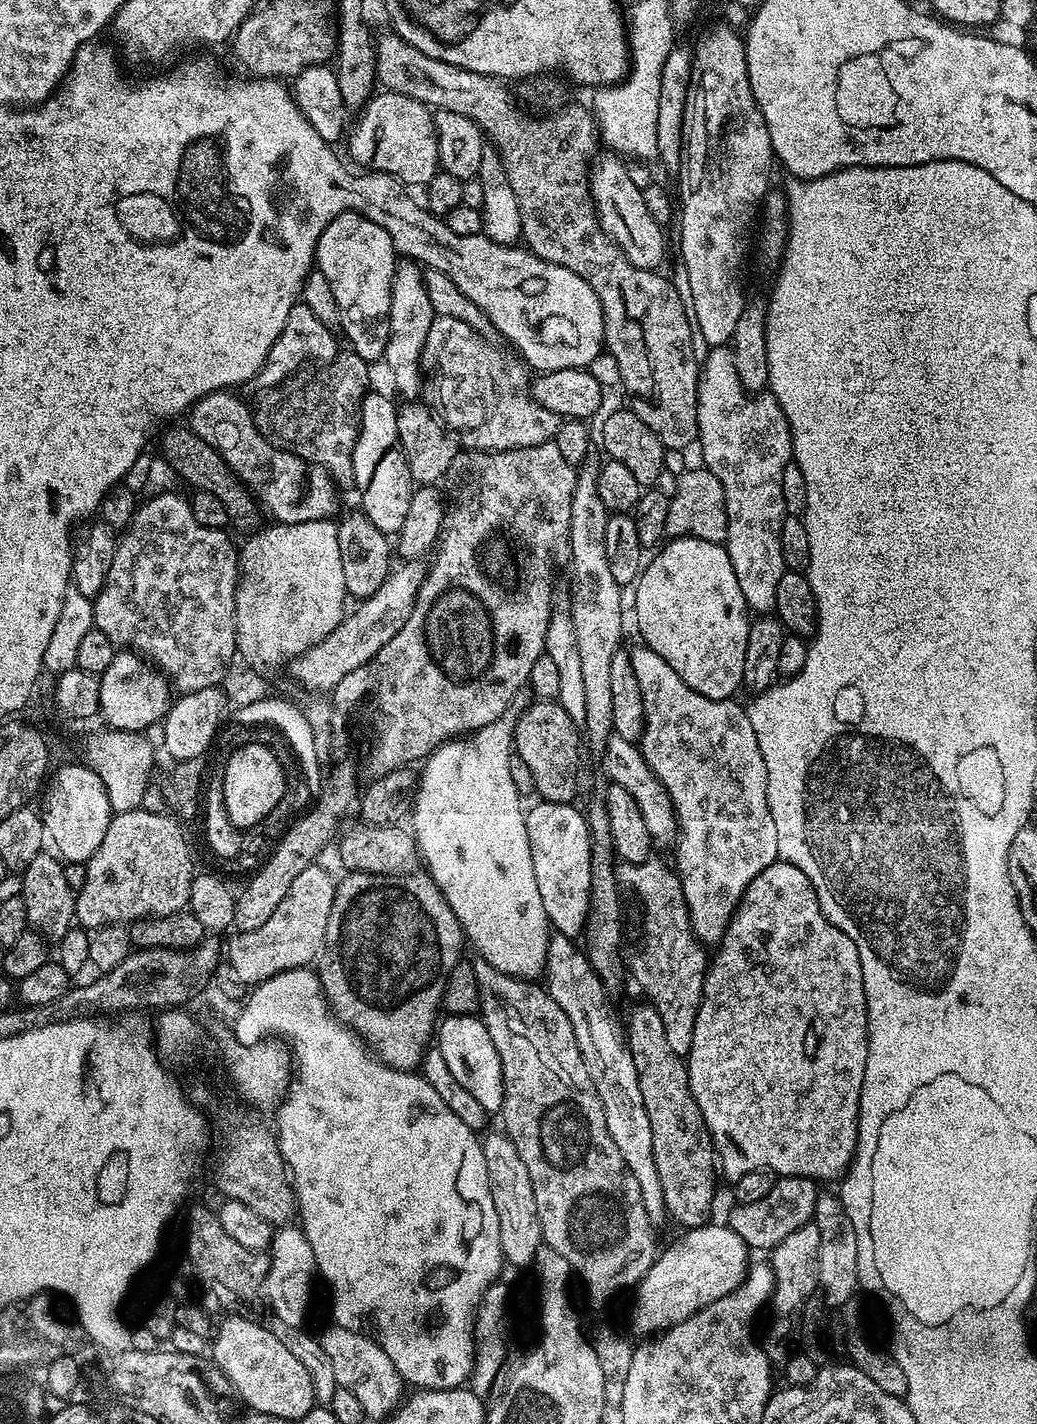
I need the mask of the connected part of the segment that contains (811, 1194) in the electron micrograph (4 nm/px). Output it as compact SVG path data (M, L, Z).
M786 1176L777 1179L776 1184L766 1194L766 1198L758 1198L758 1202L736 1204L733 1212L726 1217L728 1227L742 1238L749 1249L765 1248L771 1250L782 1242L782 1238L790 1238L794 1230L813 1223L816 1214L817 1181L810 1176Z

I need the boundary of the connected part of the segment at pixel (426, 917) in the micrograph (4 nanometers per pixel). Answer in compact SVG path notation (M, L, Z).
M413 870L405 875L390 876L349 871L346 876L336 886L318 967L328 1007L383 1064L401 1068L403 1072L419 1069L442 1016L450 972L462 958L463 952L460 951L464 944L466 948L466 933L439 885L427 871Z

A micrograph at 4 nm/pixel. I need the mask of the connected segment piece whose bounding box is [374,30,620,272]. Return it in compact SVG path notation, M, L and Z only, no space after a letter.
M385 30L381 36L377 35L374 41L376 79L381 89L406 94L427 104L432 110L445 108L464 115L480 128L487 139L488 136L492 139L489 140L491 147L502 158L502 166L506 170L506 176L510 178L510 190L514 190L514 198L518 198L520 235L527 251L571 272L586 270L588 260L596 262L596 258L616 258L616 251L620 248L601 228L589 188L590 162L598 156L596 144L601 143L601 136L593 113L585 105L584 109L580 104L569 103L555 114L529 114L518 103L517 97L508 93L508 88L504 85L507 83L501 82L497 77L483 76L465 68L450 66L446 62L438 62L438 58L422 54L422 50L410 46L391 30Z

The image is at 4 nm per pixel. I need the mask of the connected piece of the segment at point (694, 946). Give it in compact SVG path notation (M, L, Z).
M649 858L641 864L621 863L616 869L619 883L626 889L632 888L634 895L640 899L640 949L632 956L630 972L636 975L640 988L645 992L647 999L658 1010L658 1018L662 1018L662 1027L666 1030L666 1043L674 1054L687 1057L694 1042L694 1022L698 1018L700 999L704 993L704 974L708 971L709 957L704 957L705 945L692 932L692 923L688 907L682 894L682 882L676 874L675 867L663 864L660 860Z

